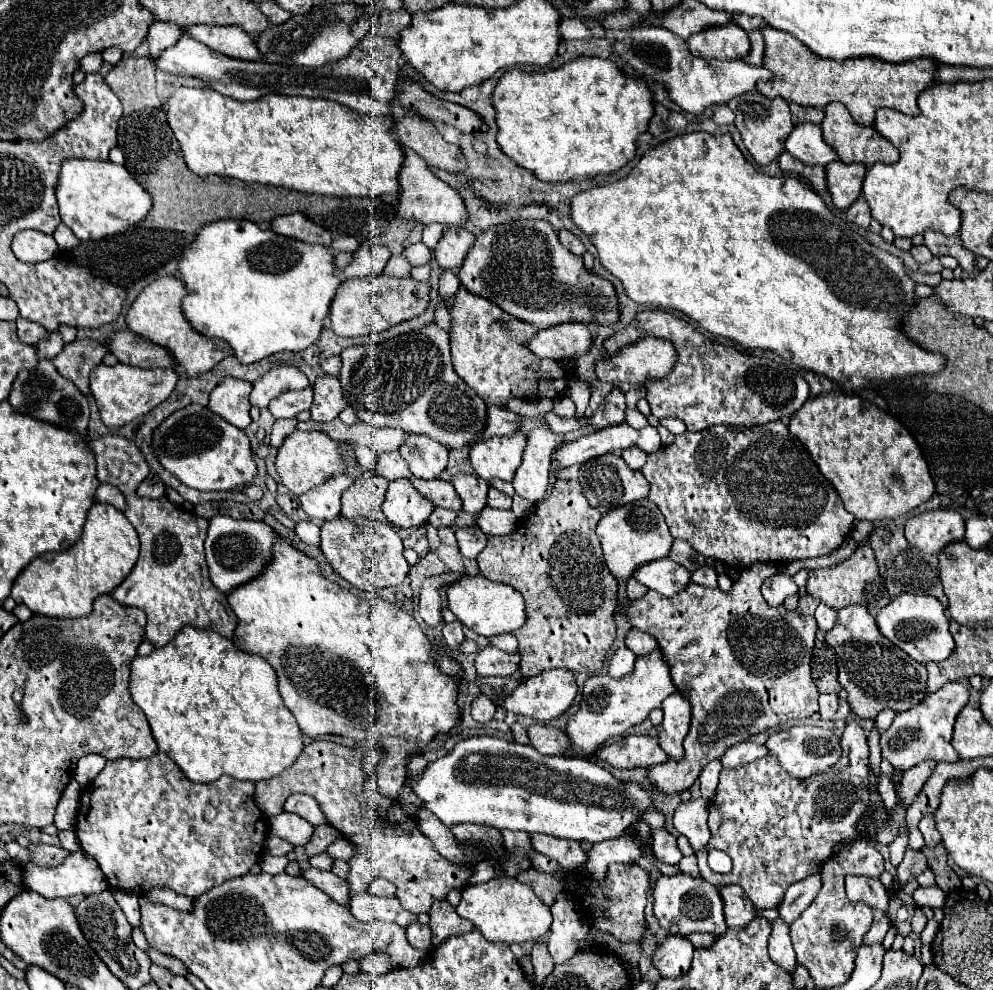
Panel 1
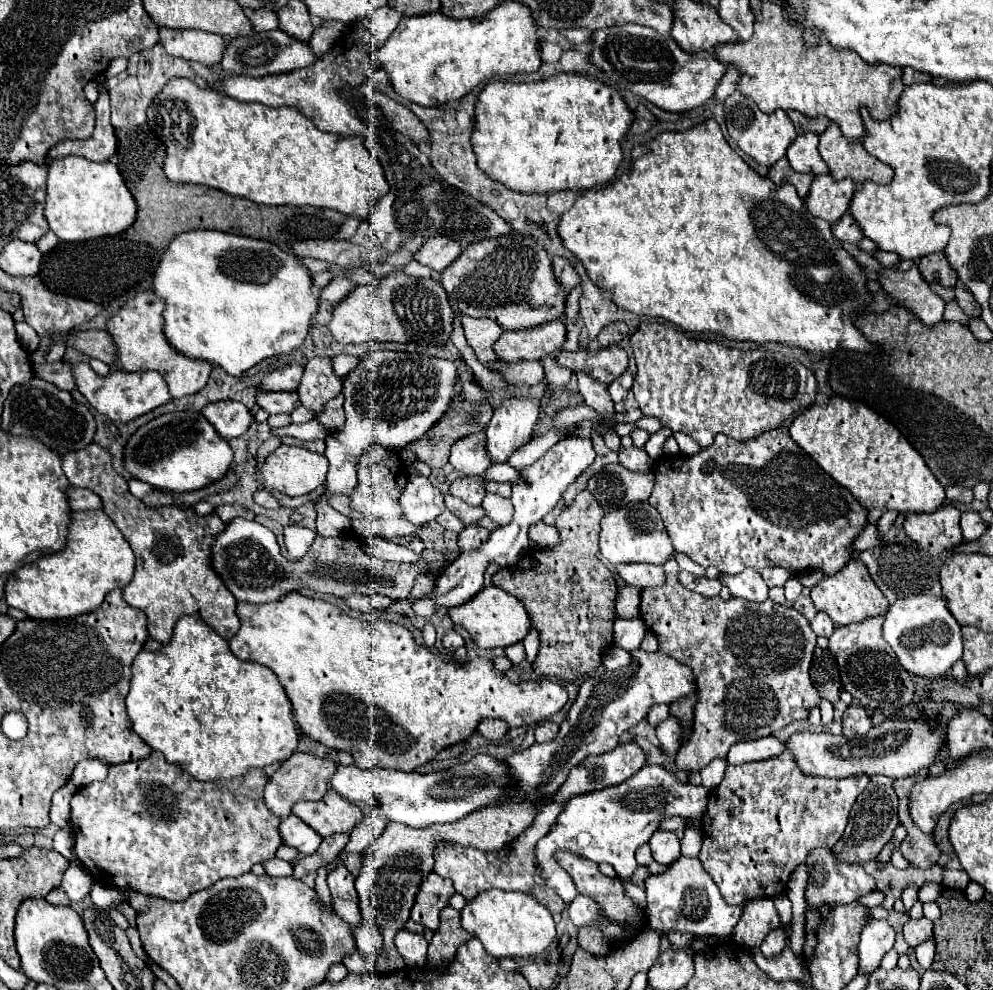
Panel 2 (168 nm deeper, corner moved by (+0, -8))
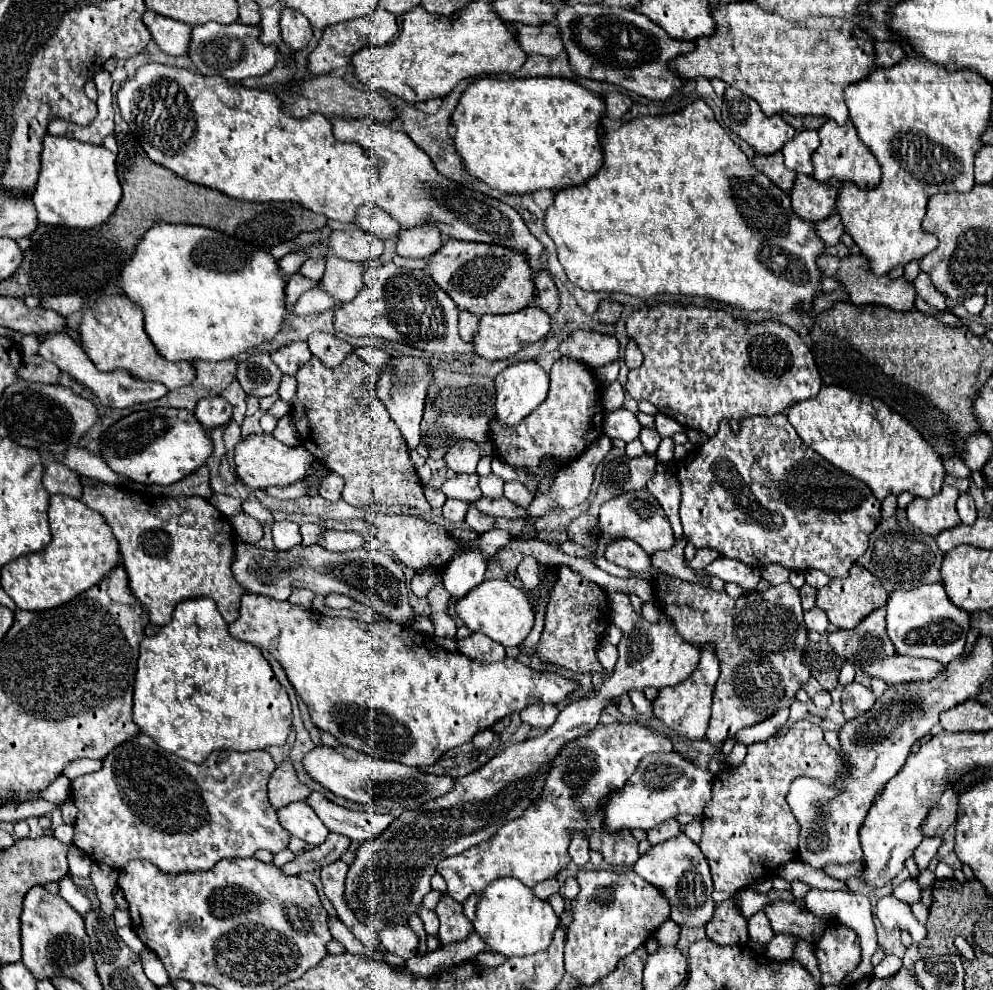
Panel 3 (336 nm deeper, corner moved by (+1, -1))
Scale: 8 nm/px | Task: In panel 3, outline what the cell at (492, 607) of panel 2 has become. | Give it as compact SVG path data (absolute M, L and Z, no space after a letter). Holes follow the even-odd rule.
M483 581L463 599L459 599L455 609L473 633L483 633L507 647L519 647L533 629L533 607L527 595L521 589L513 587L509 581Z

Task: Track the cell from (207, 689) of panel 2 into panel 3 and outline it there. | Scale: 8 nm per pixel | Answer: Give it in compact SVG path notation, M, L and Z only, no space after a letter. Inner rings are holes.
M197 597L177 603L173 619L161 627L157 635L141 641L133 693L133 721L165 751L201 763L215 749L253 751L271 745L285 745L291 731L291 719L291 701L275 679L269 661L255 645L229 635L227 623L217 611L213 599Z

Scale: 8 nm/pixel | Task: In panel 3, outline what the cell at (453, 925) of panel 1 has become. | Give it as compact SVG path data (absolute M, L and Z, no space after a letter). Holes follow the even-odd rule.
M447 893L439 899L435 913L441 921L439 927L439 941L441 945L453 943L453 941L463 941L467 939L467 935L471 933L473 925L469 925L469 919L463 915L461 903L453 901L453 897L449 897Z

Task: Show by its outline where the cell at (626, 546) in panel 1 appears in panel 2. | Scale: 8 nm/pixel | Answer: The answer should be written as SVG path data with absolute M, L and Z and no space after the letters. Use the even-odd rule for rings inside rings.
M626 504L602 518L600 554L606 562L618 564L666 564L674 552L660 514L648 504Z

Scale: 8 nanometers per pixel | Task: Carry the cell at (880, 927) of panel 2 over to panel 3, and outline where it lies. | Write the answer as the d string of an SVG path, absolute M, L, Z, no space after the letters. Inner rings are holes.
M885 895L877 901L877 917L881 921L881 925L887 925L890 928L897 927L900 930L907 930L911 933L913 941L920 943L927 935L925 925L921 925L913 913L911 913L911 905L907 905L905 901L897 899L895 895Z

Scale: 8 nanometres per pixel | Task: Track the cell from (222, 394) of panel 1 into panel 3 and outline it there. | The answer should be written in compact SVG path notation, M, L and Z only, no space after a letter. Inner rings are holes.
M207 397L197 403L195 417L203 427L215 429L231 419L231 405L223 397Z

